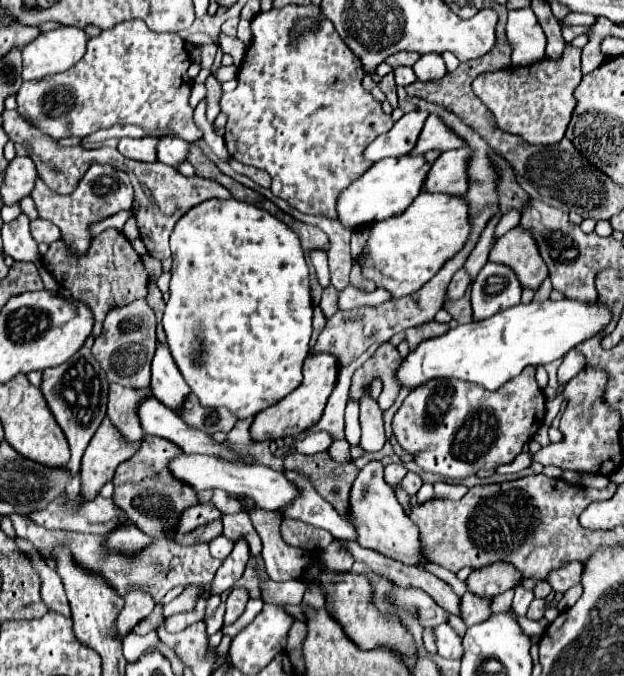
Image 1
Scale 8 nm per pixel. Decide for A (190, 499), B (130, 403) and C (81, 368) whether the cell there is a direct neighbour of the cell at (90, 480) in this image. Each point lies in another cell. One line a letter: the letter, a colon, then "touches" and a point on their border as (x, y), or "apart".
A: touches (127, 459)
B: touches (121, 431)
C: touches (88, 445)

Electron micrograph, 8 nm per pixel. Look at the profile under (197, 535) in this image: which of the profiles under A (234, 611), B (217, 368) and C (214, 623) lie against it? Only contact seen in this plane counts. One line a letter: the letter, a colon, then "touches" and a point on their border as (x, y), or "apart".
A: apart
B: apart
C: apart

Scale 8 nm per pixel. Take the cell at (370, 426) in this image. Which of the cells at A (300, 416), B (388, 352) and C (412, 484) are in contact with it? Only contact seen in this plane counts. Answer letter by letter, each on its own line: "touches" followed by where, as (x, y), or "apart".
A: apart
B: touches (363, 395)
C: apart

